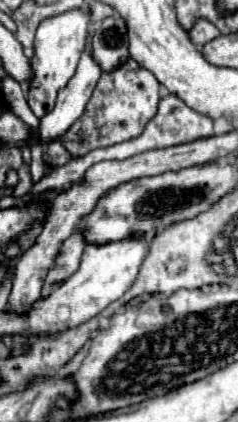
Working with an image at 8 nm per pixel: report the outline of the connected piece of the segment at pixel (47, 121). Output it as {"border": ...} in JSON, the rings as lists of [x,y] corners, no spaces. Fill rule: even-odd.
{"border":[[[89,36],[73,78],[59,92],[57,96],[59,102],[55,104],[53,112],[49,112],[39,124],[39,138],[43,144],[47,144],[49,140],[57,140],[57,136],[65,134],[65,128],[69,128],[69,124],[73,124],[73,120],[81,116],[99,78],[101,66],[91,56],[91,36]]]}

